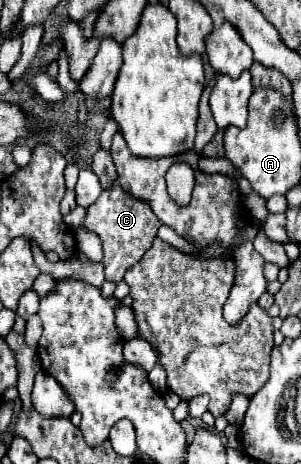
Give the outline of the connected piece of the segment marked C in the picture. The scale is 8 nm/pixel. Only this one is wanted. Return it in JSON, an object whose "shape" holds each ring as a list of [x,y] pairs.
{"shape":[[[119,183],[113,185],[113,189],[107,189],[99,195],[97,203],[87,207],[87,215],[85,221],[81,223],[83,229],[99,235],[101,243],[103,243],[103,267],[105,267],[105,279],[119,283],[125,275],[125,271],[129,267],[133,267],[143,255],[145,251],[151,247],[157,229],[161,227],[161,221],[157,219],[157,215],[149,209],[147,203],[131,199],[121,187]]]}

